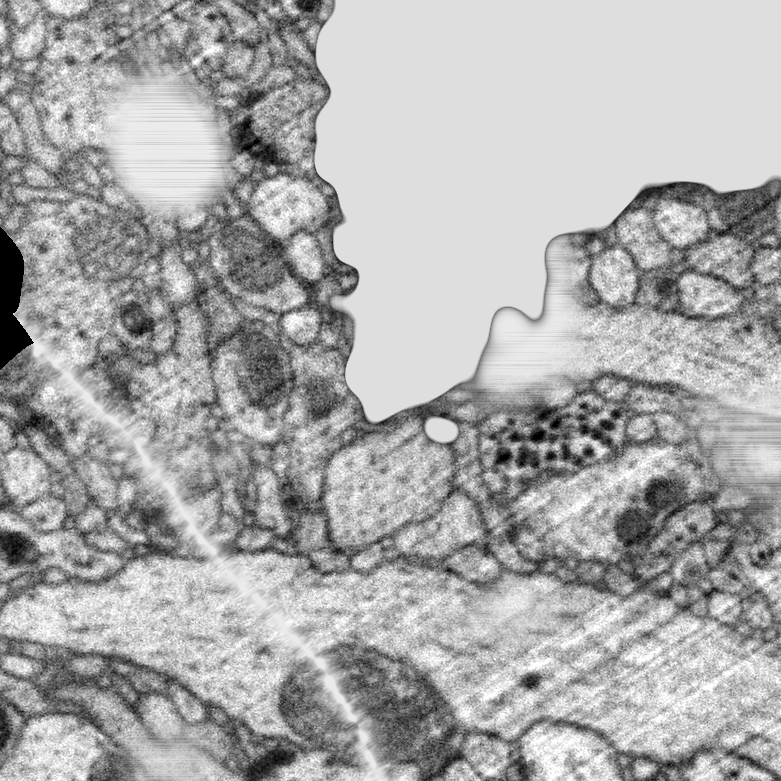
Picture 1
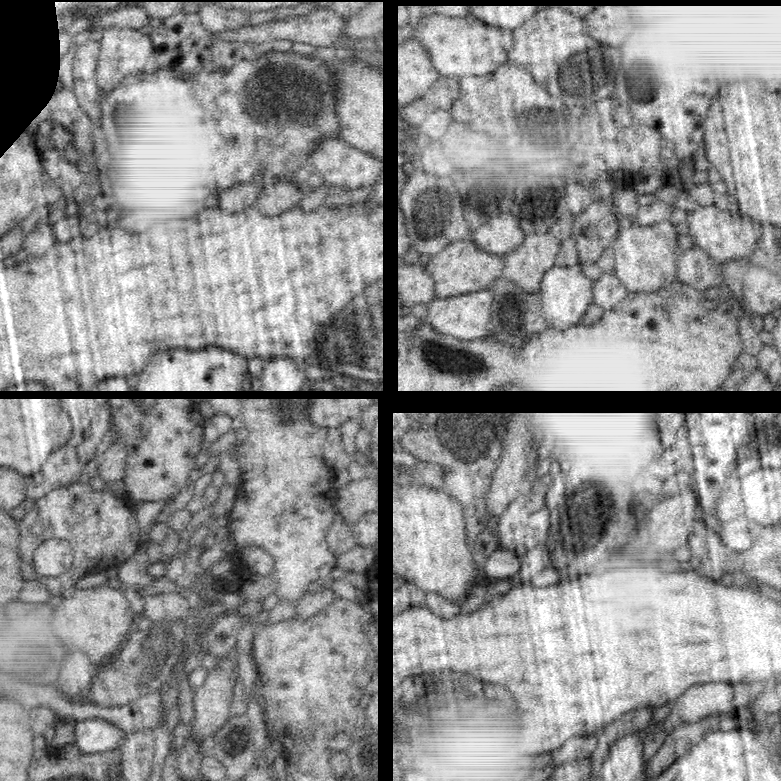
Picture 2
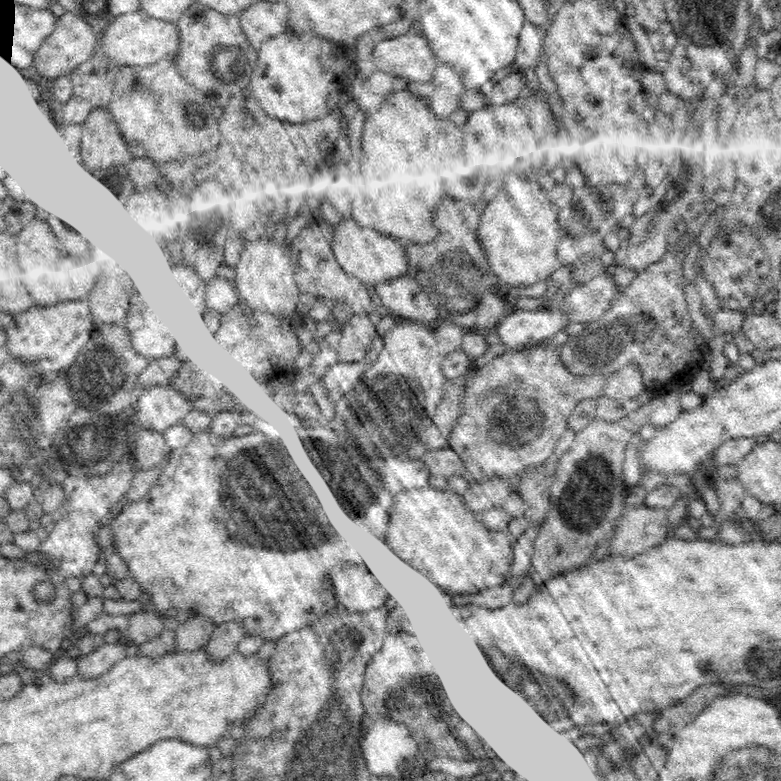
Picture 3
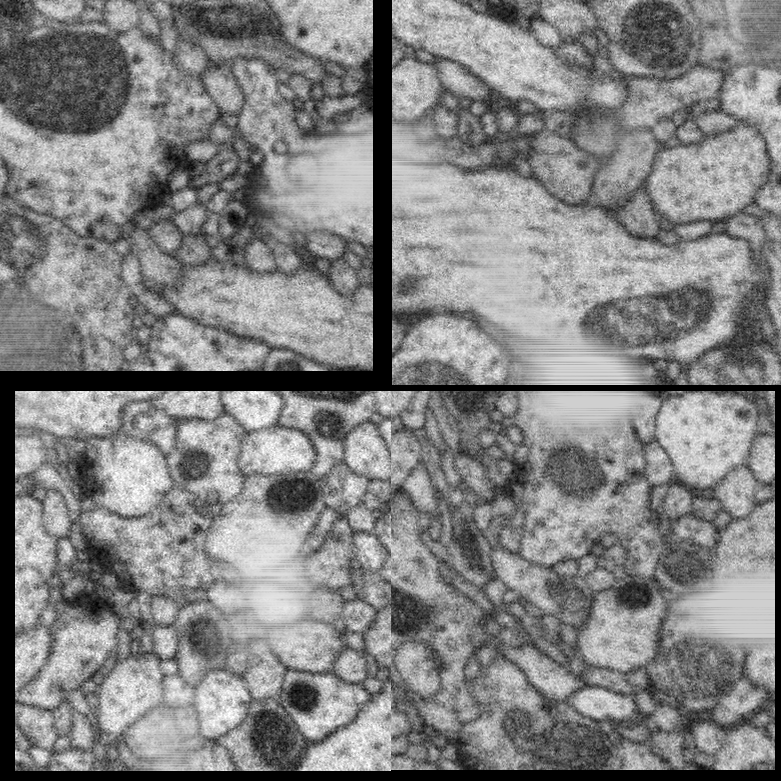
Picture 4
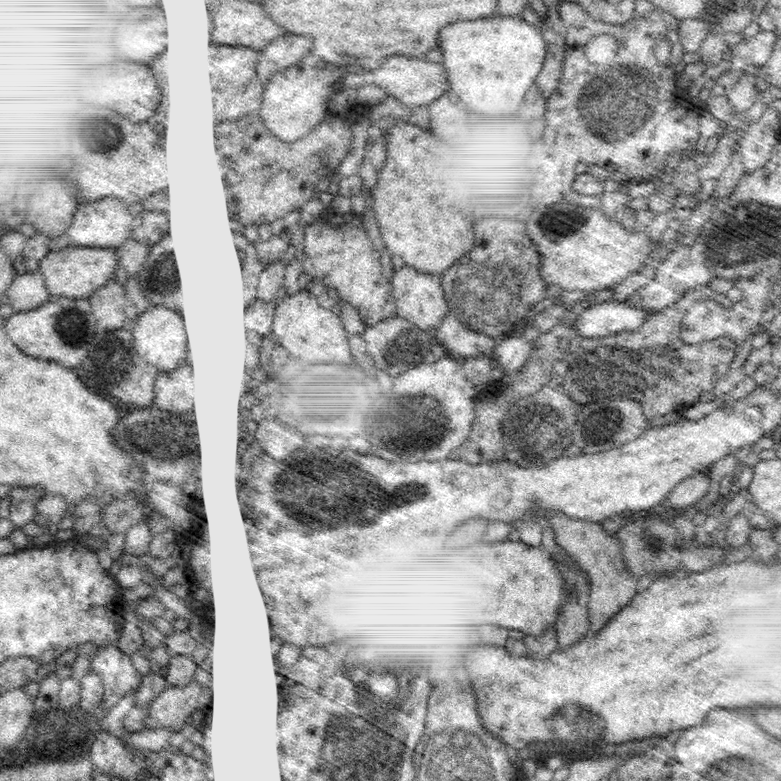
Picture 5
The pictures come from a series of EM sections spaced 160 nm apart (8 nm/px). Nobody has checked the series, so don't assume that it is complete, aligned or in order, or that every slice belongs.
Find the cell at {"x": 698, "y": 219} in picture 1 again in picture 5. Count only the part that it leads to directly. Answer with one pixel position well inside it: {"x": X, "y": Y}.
{"x": 103, "y": 223}

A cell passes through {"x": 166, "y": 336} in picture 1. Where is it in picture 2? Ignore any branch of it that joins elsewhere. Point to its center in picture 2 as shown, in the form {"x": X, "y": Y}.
{"x": 212, "y": 700}

